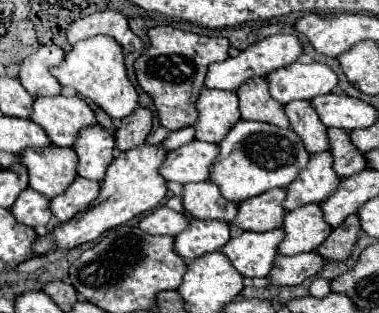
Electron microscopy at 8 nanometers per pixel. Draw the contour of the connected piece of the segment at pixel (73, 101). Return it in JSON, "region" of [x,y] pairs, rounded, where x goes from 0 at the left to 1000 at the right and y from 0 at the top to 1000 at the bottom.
{"region":[[[172,304],[92,310],[77,380],[108,399],[129,450],[150,470],[187,470],[198,425],[256,393],[240,342],[214,310]]]}

